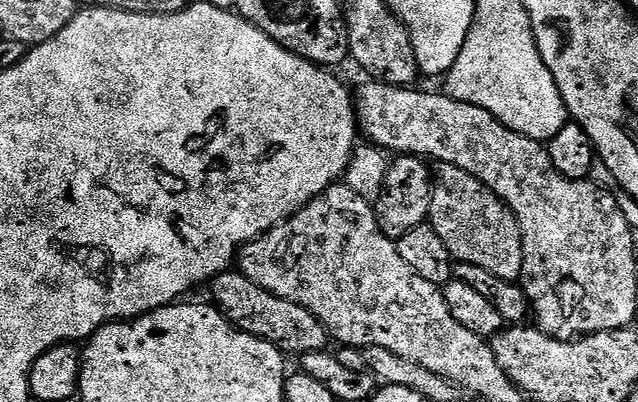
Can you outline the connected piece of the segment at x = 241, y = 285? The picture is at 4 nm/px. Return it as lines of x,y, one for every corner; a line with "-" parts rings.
229,269
217,275
211,280
211,287
211,302
219,307
220,312
239,331
275,343
285,352
297,351
297,356
300,357
311,351
323,351
329,346
330,336
324,328
324,322
310,313
310,309
262,289
262,285
250,281
250,277
246,277
239,269

